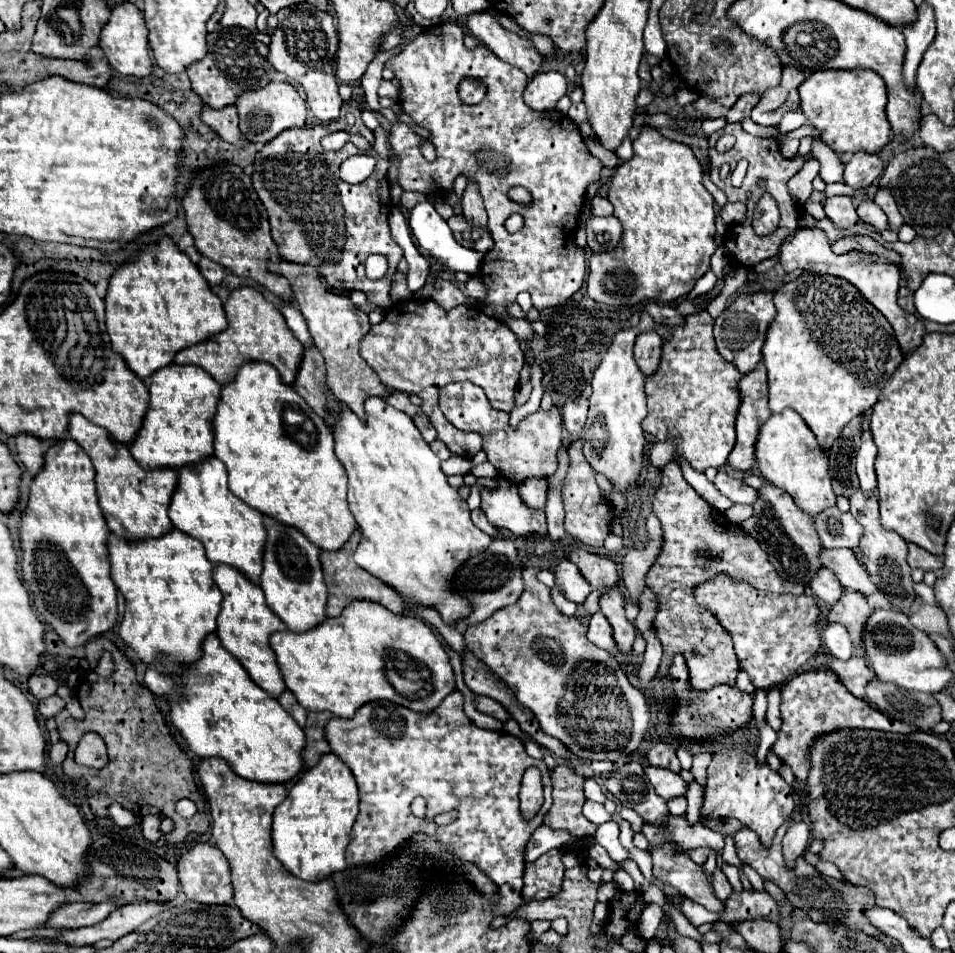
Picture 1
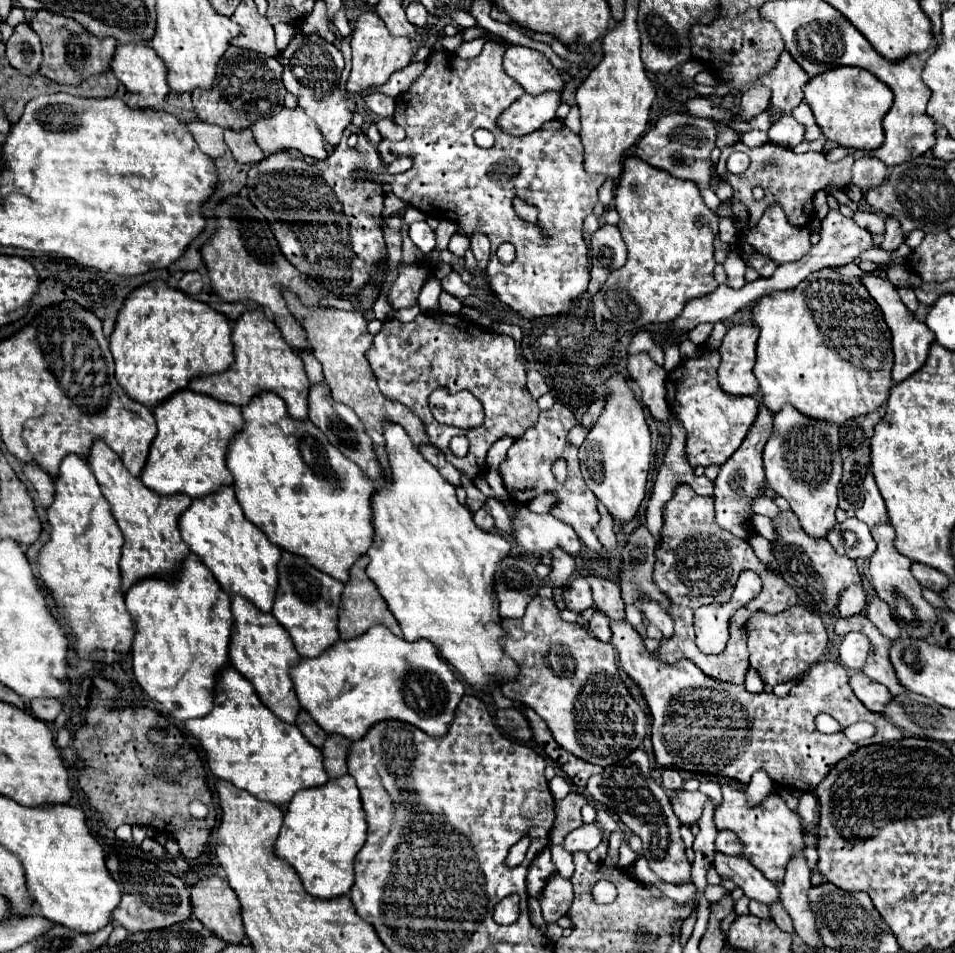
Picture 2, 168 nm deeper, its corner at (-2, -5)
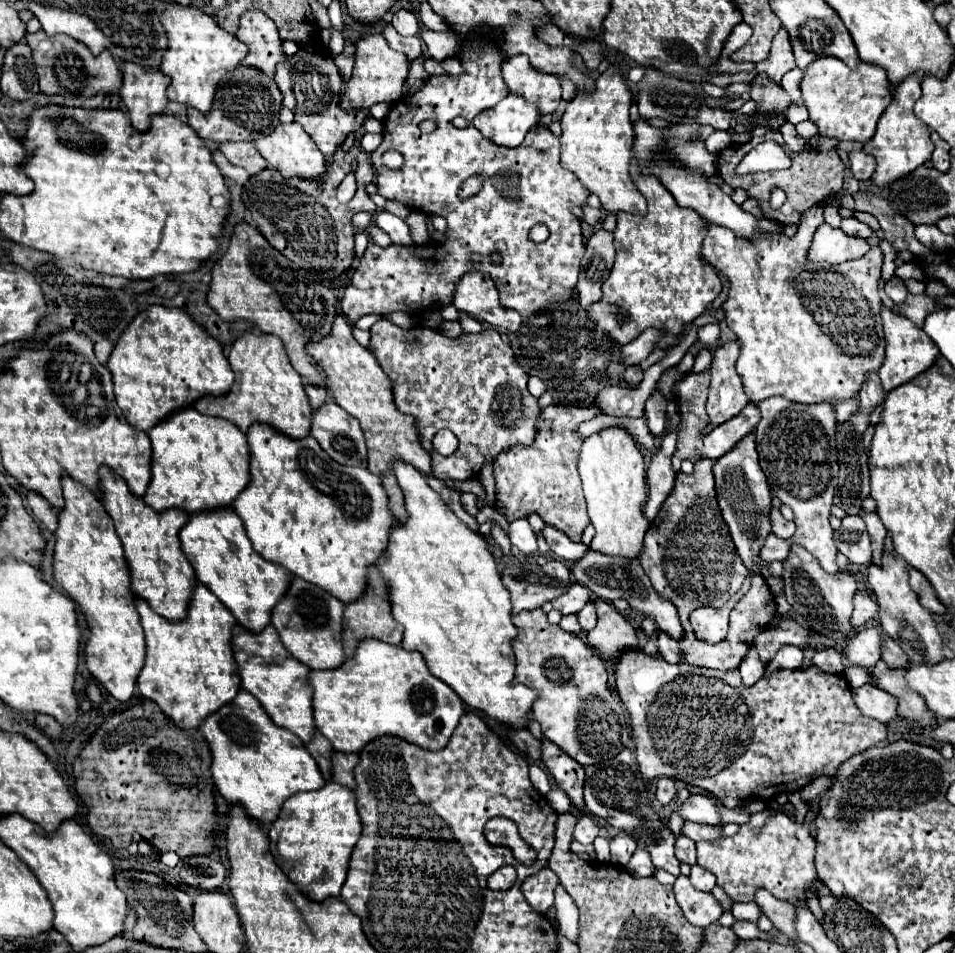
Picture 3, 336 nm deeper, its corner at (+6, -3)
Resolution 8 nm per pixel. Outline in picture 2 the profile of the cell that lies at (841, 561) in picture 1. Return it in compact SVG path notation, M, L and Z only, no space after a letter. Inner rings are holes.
M863 583L863 589L865 589L867 599L869 599L869 605L867 605L867 611L865 611L867 619L869 619L869 621L881 631L881 635L885 635L887 639L891 639L891 641L893 641L893 639L899 639L901 631L899 631L895 619L893 619L891 613L889 613L889 605L881 603L881 599L875 595L875 591L873 591L873 587L871 587L869 583Z

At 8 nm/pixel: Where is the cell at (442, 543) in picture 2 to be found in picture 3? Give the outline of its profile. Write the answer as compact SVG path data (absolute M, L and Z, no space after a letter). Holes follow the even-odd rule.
M395 461L393 473L405 495L407 521L393 525L389 531L389 545L377 559L375 567L389 587L391 615L405 629L401 647L407 651L419 651L425 657L429 671L451 685L469 707L481 709L489 717L503 723L511 723L511 727L527 727L537 691L513 681L515 655L511 649L511 639L517 635L517 627L511 623L509 591L501 585L495 557L489 551L487 539L467 529L467 525L461 523L461 519L449 509L439 493L427 485L425 477L413 465Z

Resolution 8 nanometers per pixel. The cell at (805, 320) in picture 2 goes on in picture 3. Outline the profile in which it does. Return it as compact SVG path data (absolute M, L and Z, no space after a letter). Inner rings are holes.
M823 205L807 209L801 215L801 221L797 225L797 235L793 239L789 239L787 235L781 233L781 237L769 237L769 241L757 241L757 245L749 245L749 241L741 241L741 237L737 237L735 233L729 233L729 229L717 227L717 225L709 225L709 233L703 241L703 259L709 261L715 269L719 269L723 275L727 275L727 279L731 281L731 289L729 289L729 297L723 303L725 309L725 319L727 325L733 329L733 333L737 335L737 339L741 341L741 355L737 359L737 373L743 381L743 389L745 395L749 397L751 403L759 403L767 397L785 397L789 401L795 403L831 403L837 405L841 401L849 401L853 397L859 395L863 381L867 377L867 373L877 373L879 365L883 363L883 355L885 355L885 339L883 339L883 327L881 327L881 315L879 315L879 305L881 305L881 297L879 297L879 289L877 289L877 279L881 277L881 265L883 265L883 251L879 245L871 247L861 259L853 259L841 265L835 265L831 269L819 269L819 265L805 261L805 247L811 245L813 233L817 231L817 227L823 223Z

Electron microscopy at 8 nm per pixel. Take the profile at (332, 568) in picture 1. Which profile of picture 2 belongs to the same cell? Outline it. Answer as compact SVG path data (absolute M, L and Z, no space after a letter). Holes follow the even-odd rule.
M361 557L353 569L351 569L351 579L349 583L345 583L345 589L343 589L343 597L341 597L341 609L339 609L339 633L341 633L341 639L343 641L349 641L349 639L355 639L359 635L363 635L367 631L367 627L371 625L385 625L387 629L391 629L391 633L395 633L397 637L401 637L401 627L397 623L397 619L393 617L393 613L389 611L385 599L381 597L381 593L377 591L375 583L367 577L365 573L365 567L367 567L369 559L367 557Z

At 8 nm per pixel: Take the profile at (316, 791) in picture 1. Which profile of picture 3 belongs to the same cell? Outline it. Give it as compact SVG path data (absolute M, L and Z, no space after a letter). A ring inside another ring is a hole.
M327 781L325 787L317 791L295 793L293 797L289 797L269 831L271 853L275 853L277 865L297 885L297 889L311 901L325 901L327 897L339 897L347 877L347 863L355 843L359 841L359 835L361 835L361 819L355 807L355 793L349 787L333 781Z

